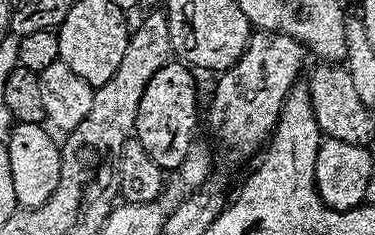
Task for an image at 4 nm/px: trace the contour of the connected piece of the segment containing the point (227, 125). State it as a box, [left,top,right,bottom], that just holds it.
[206,29,305,160]

